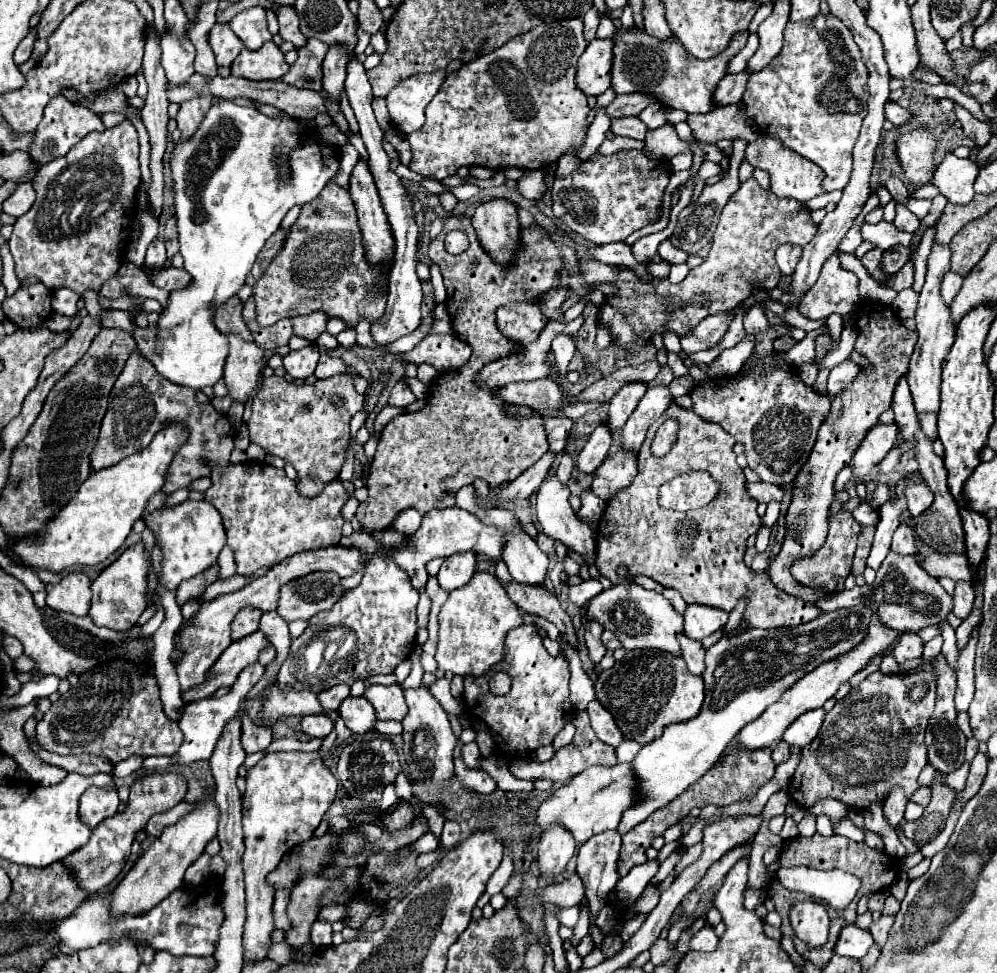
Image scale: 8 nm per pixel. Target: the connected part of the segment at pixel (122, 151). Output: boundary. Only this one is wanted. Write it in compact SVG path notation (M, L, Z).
M123 120L121 124L109 128L109 130L103 130L103 132L91 132L87 134L77 146L73 146L65 156L59 156L51 162L47 162L45 166L41 166L33 178L33 188L37 192L37 200L35 204L31 206L31 210L27 214L23 214L17 222L15 222L15 228L13 228L13 234L9 238L9 250L11 250L11 256L15 260L15 272L17 272L17 278L23 280L27 276L37 276L49 290L57 290L57 288L71 288L75 290L77 294L85 292L85 290L95 290L99 292L101 284L111 278L119 266L121 266L121 256L123 256L123 248L125 248L125 242L129 240L131 236L131 222L135 218L135 198L137 198L137 188L141 186L141 172L139 172L139 142L137 142L137 130L135 126L129 122L129 120Z

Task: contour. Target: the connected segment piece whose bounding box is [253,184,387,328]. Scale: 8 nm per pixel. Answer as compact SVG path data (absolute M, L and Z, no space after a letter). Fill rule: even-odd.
M327 184L319 198L303 204L301 216L291 226L283 250L273 258L267 274L255 284L257 320L261 326L271 326L287 316L295 318L299 314L323 310L329 318L343 318L351 328L355 328L359 318L373 322L383 314L387 302L385 290L367 290L375 286L373 274L375 270L371 270L363 258L357 214L349 192L337 184Z

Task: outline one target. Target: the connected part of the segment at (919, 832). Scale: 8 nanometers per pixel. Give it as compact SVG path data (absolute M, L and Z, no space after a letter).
M935 772L935 778L931 782L931 800L925 807L923 815L919 820L913 820L913 822L901 822L899 826L903 828L903 834L913 840L917 846L923 846L925 842L929 842L931 838L935 838L943 826L945 826L945 820L949 816L949 810L953 806L953 800L955 800L955 790L945 786L943 782L943 772Z

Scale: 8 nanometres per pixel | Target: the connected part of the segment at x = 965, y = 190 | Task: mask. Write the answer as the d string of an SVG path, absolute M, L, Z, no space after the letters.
M947 154L935 170L935 186L953 204L967 204L975 192L973 182L977 178L979 166L971 158L957 158Z

